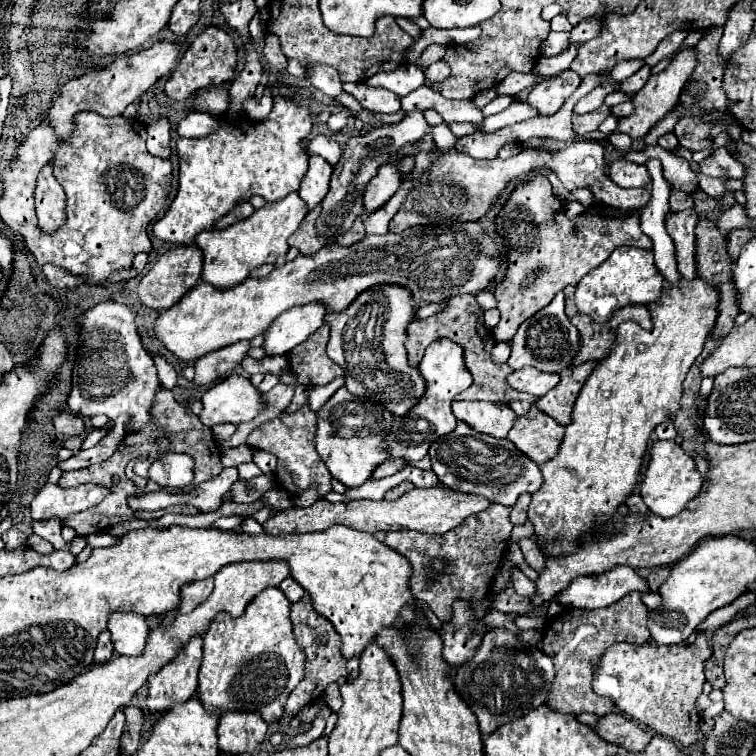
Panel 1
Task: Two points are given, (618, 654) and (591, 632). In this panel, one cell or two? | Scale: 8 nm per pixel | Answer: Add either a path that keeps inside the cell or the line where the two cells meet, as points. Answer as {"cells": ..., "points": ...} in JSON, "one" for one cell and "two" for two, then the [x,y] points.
{"cells":"two","points":[[592,684],[594,668],[599,664],[601,657],[609,650],[609,647],[622,642],[643,645],[643,643],[647,643],[650,640]]}

